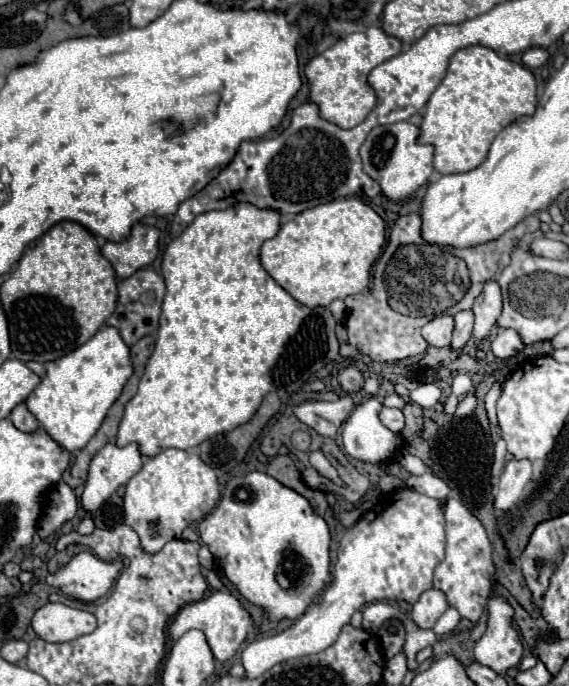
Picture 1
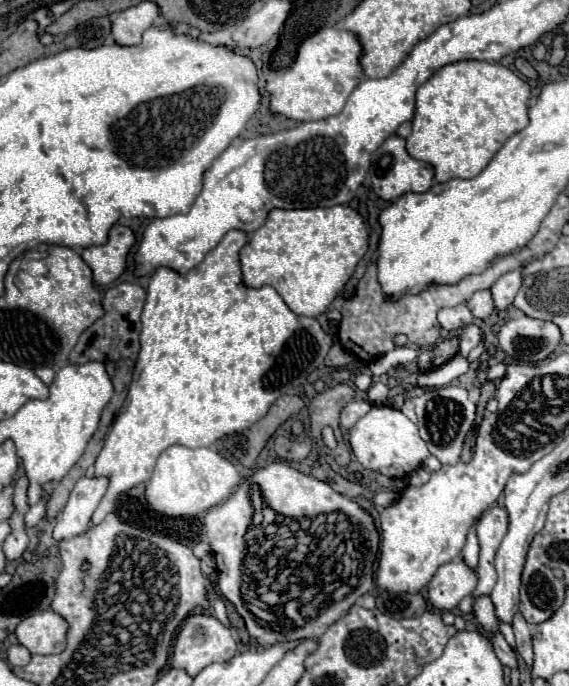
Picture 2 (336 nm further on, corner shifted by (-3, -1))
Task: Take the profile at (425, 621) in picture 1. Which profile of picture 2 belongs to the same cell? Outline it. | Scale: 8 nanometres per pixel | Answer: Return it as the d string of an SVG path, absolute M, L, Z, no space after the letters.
M463 560L443 564L427 586L427 602L435 610L453 610L457 604L473 594L477 574L465 566Z

